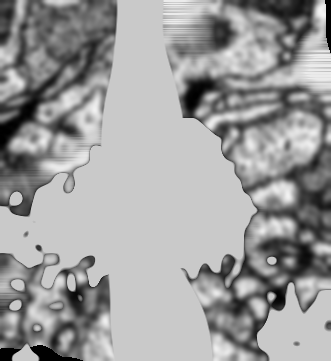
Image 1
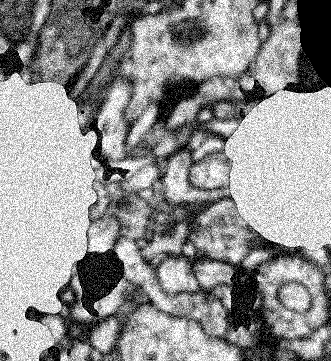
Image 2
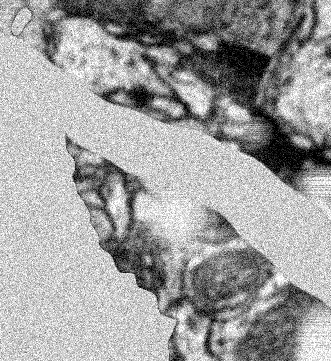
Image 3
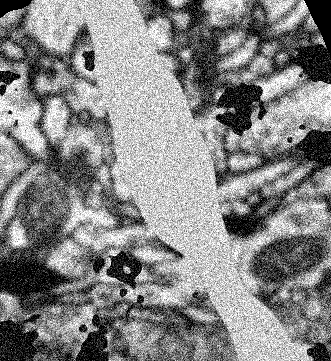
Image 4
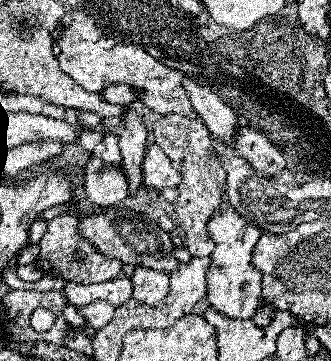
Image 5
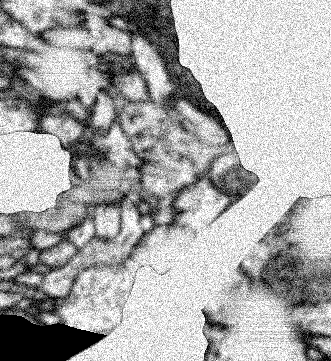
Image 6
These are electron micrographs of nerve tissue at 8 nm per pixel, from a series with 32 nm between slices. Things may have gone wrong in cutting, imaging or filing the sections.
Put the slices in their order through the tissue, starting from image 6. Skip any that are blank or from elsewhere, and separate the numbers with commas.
6, 5, 3, 2, 1, 4

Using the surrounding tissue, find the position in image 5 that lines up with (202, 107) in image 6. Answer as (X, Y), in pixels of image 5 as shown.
(254, 126)

